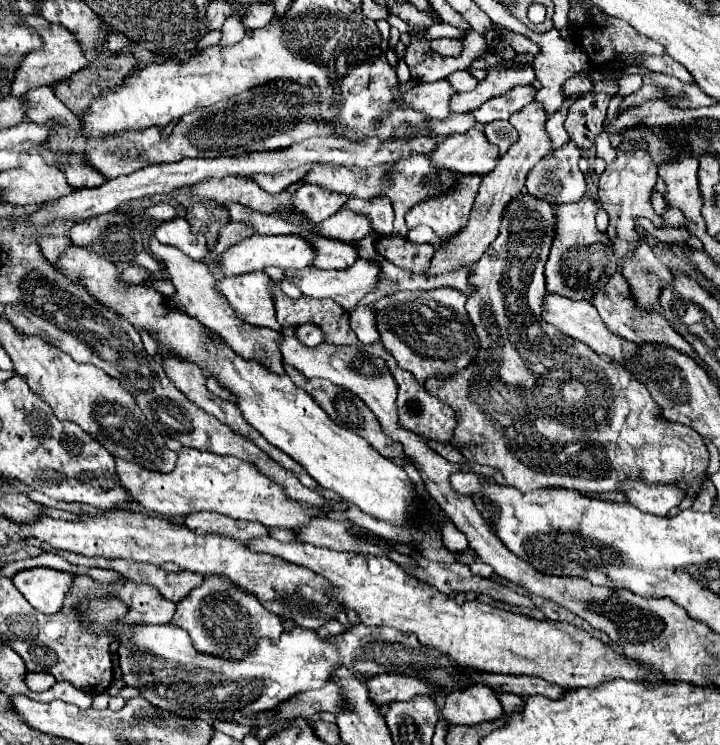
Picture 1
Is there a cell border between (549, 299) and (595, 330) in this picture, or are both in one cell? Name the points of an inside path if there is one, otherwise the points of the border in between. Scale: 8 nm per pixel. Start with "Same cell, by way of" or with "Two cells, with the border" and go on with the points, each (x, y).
Same cell, by way of (572, 312)

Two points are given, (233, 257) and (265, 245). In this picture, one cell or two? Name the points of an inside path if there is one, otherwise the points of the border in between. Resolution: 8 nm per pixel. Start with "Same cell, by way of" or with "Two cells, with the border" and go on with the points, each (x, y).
Same cell, by way of (249, 251)

